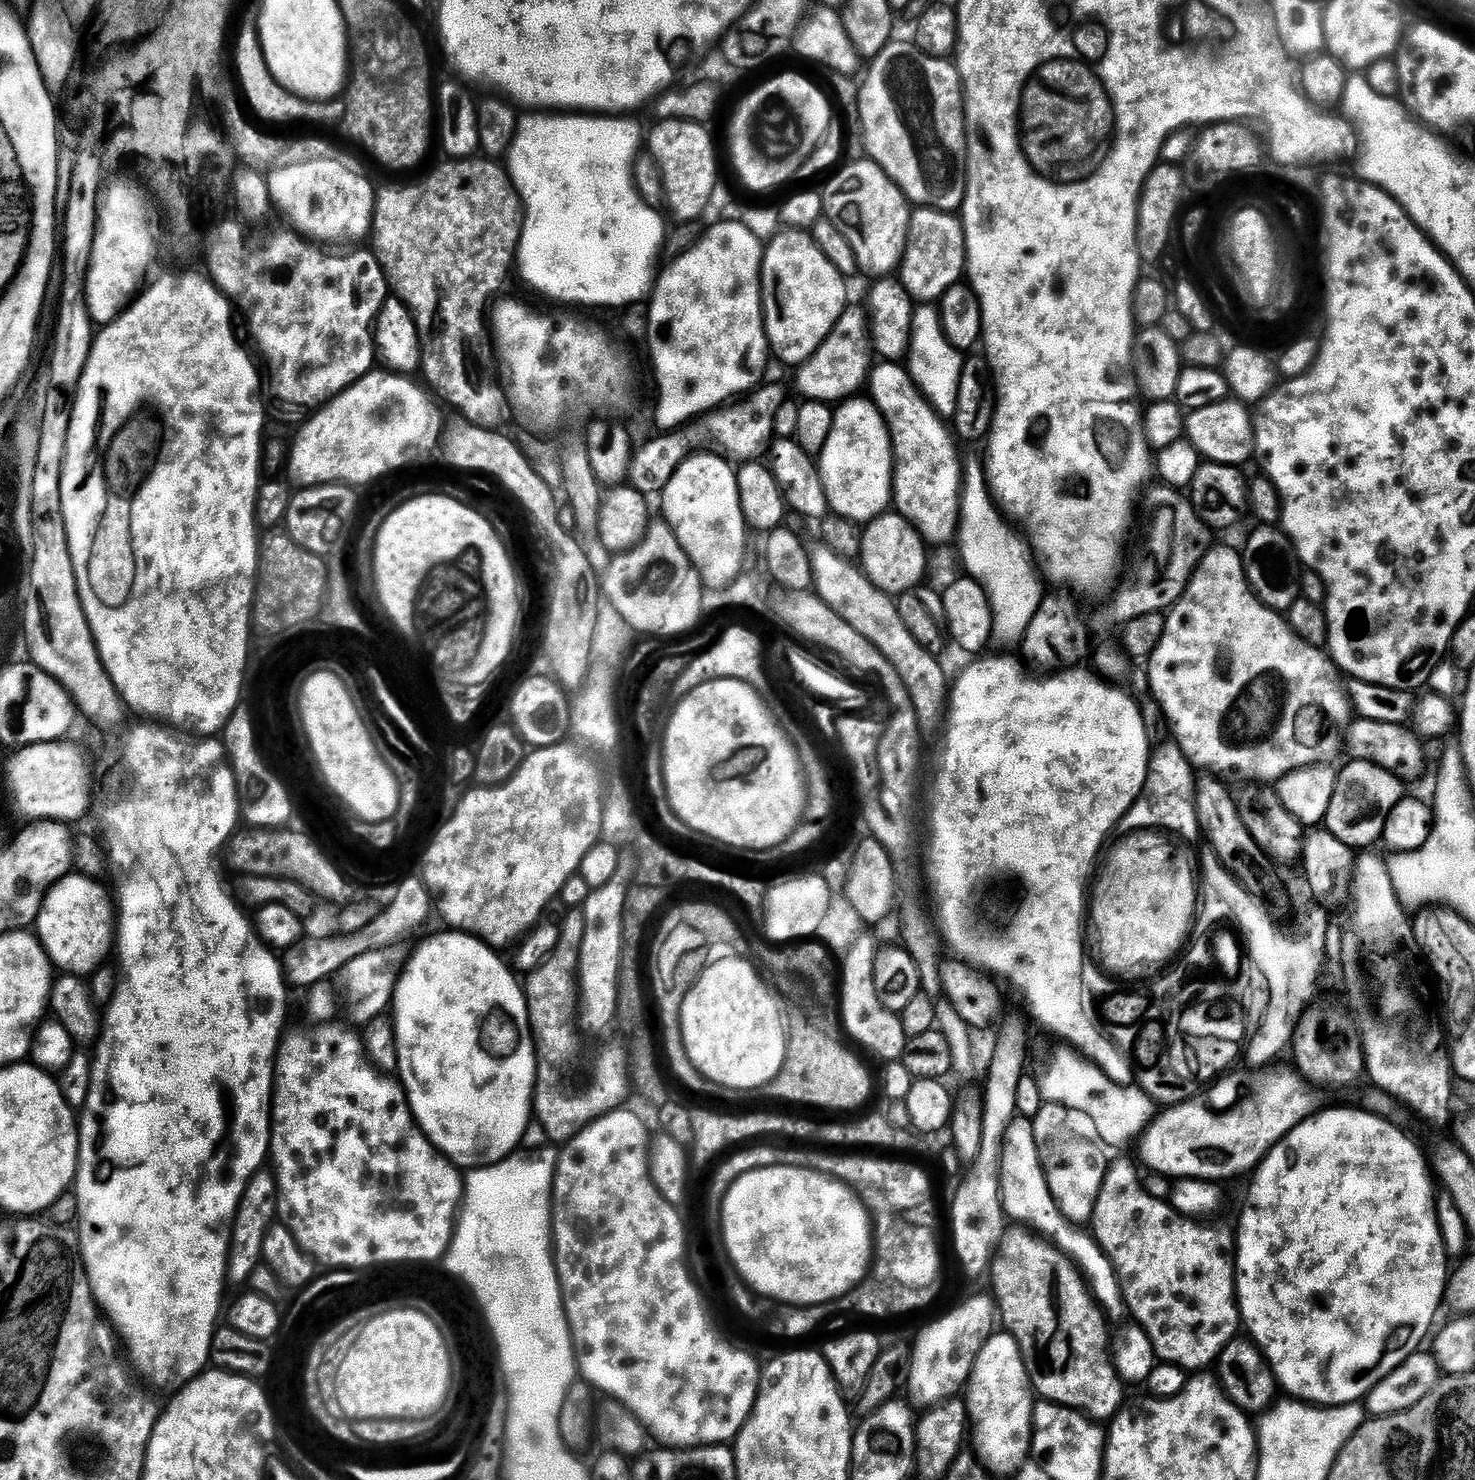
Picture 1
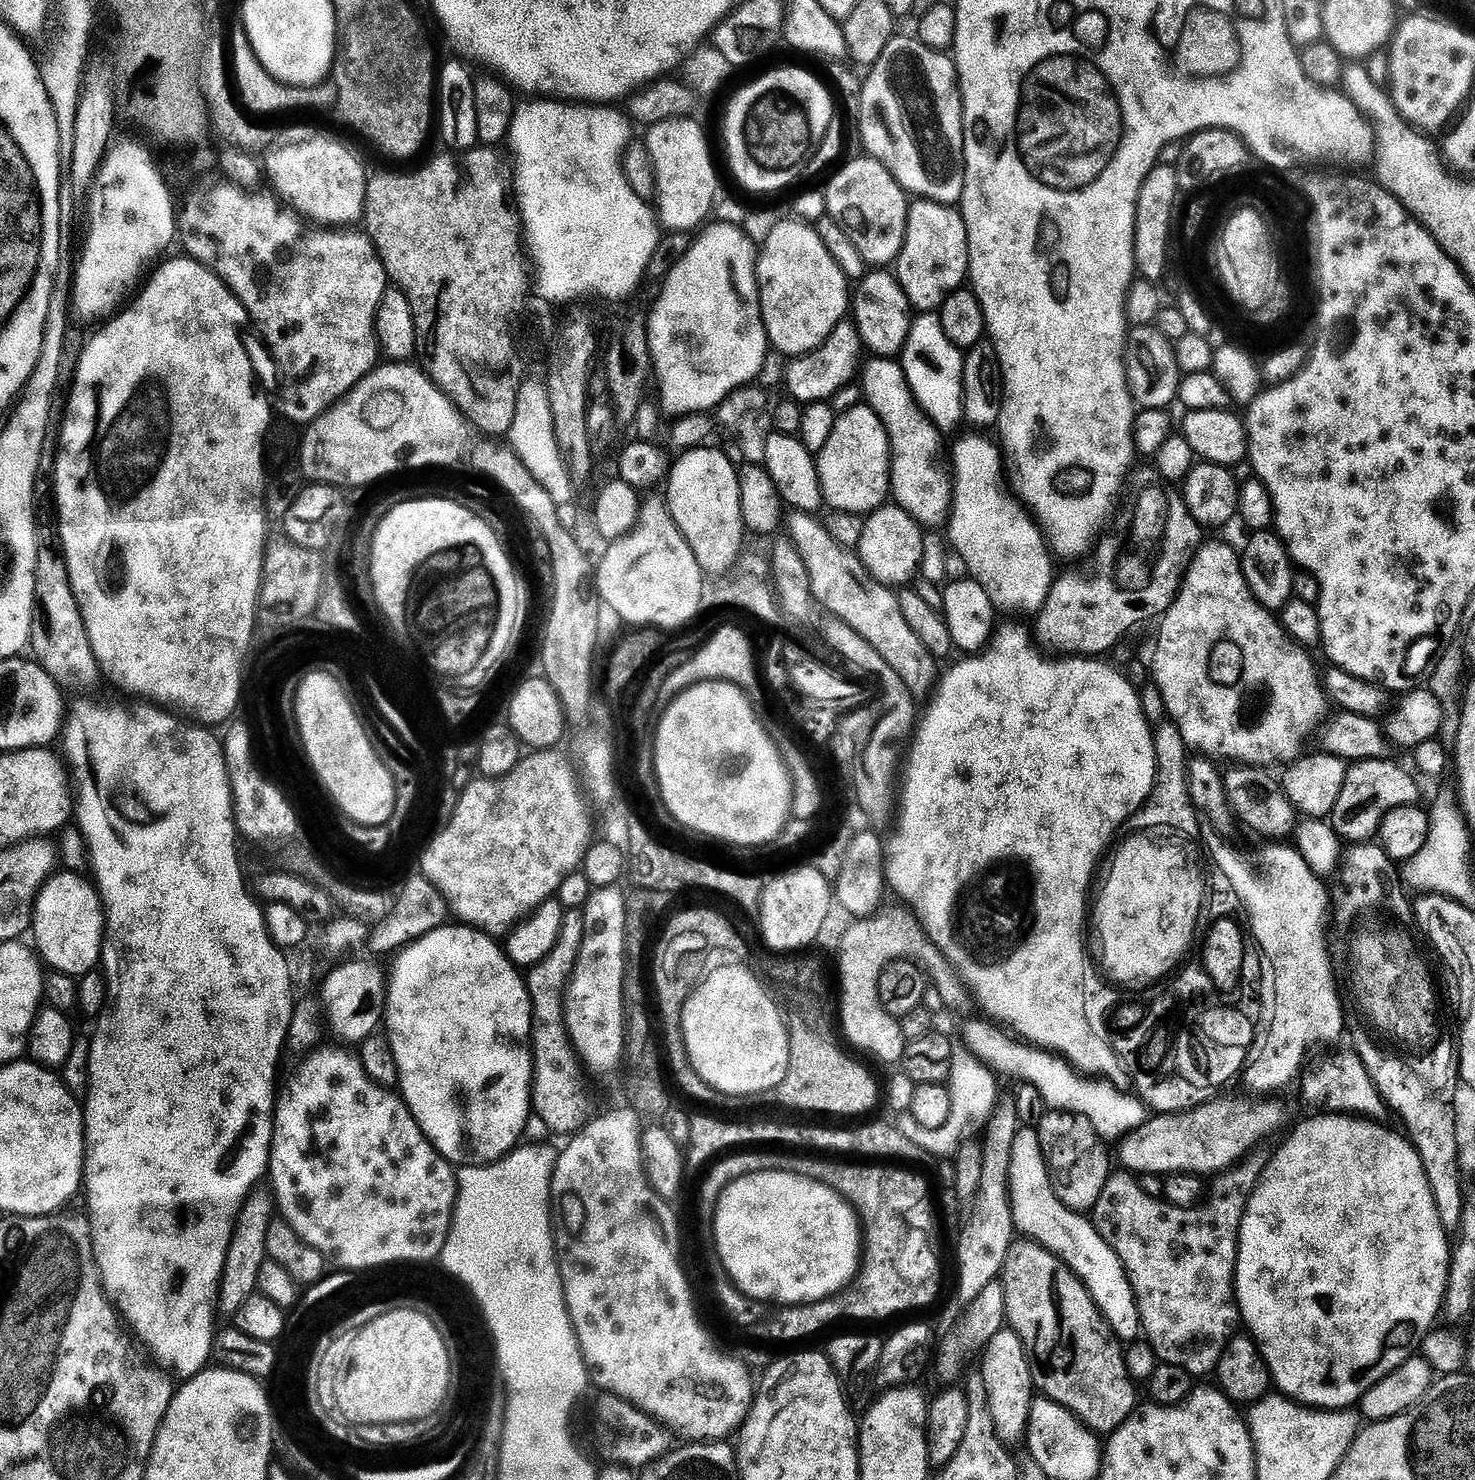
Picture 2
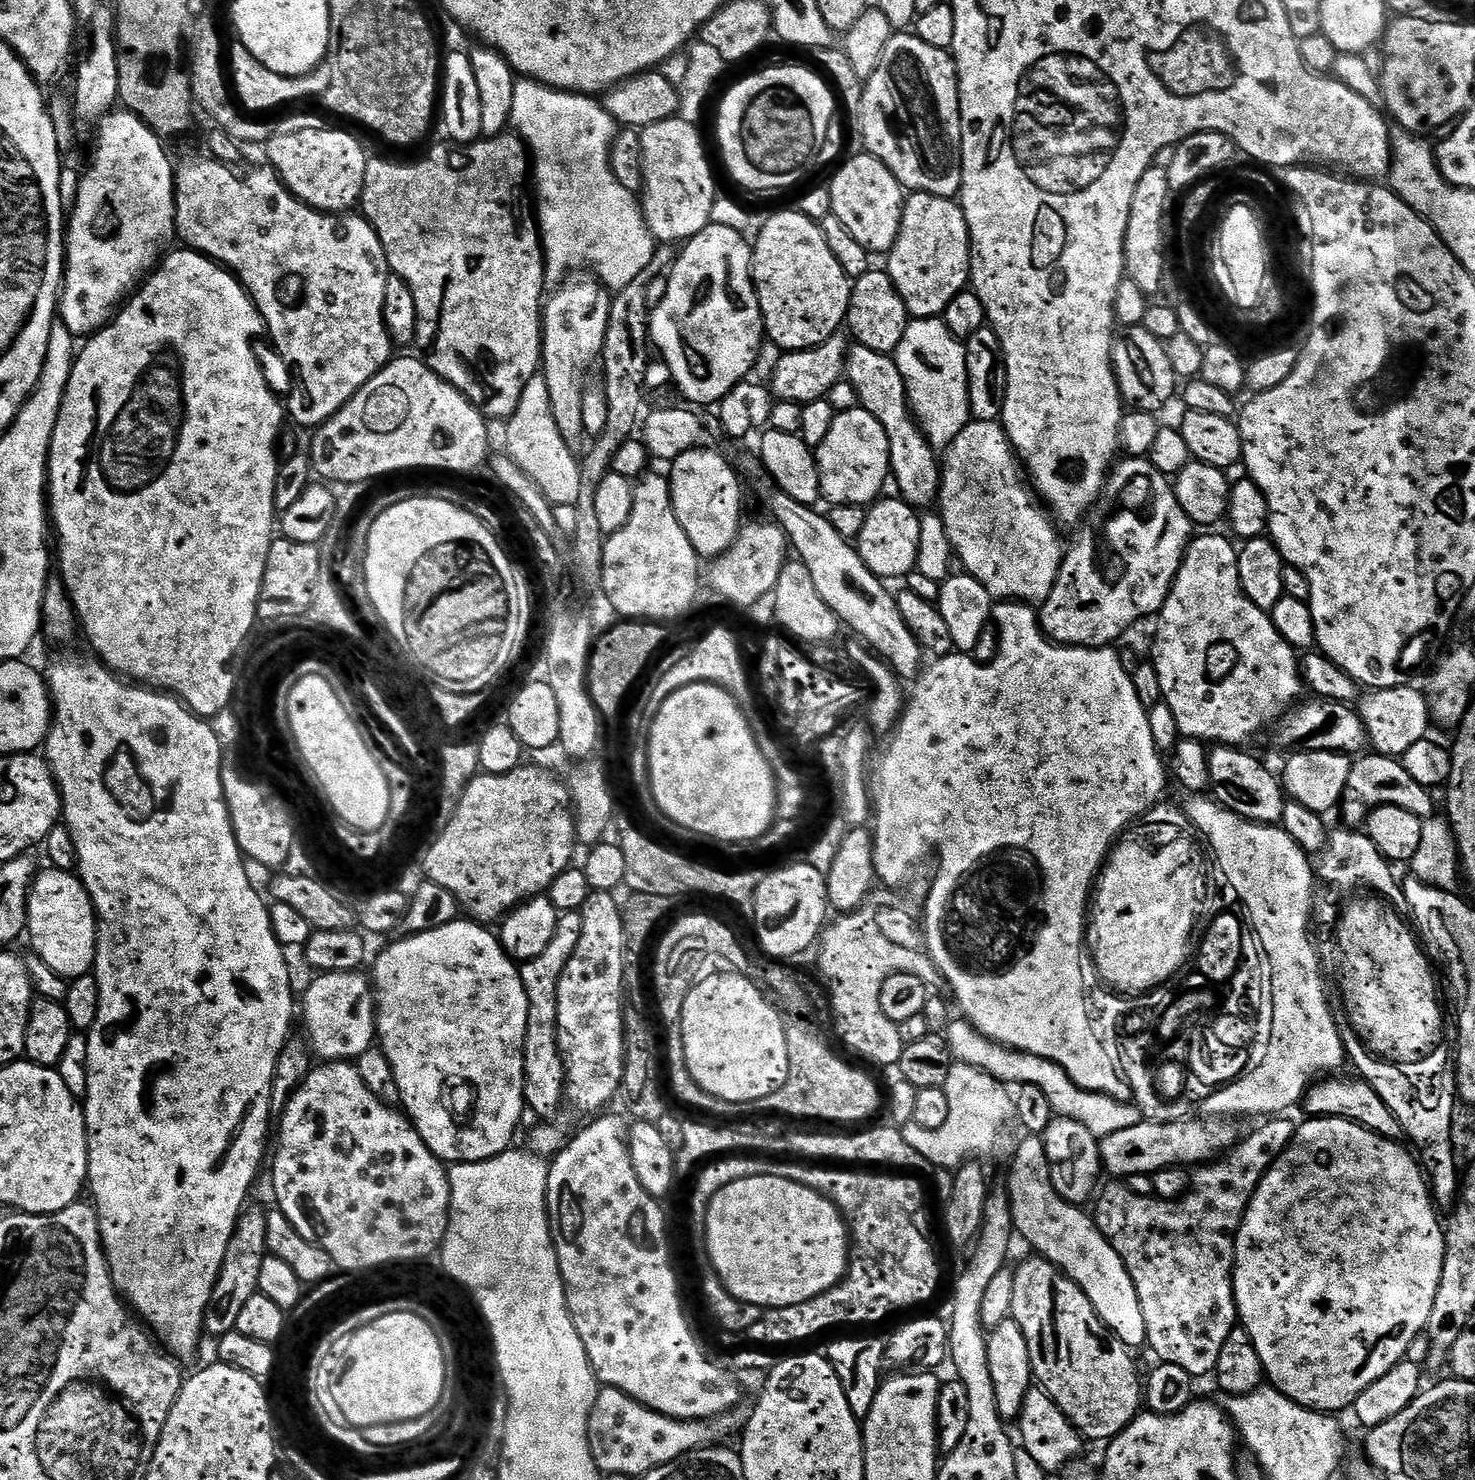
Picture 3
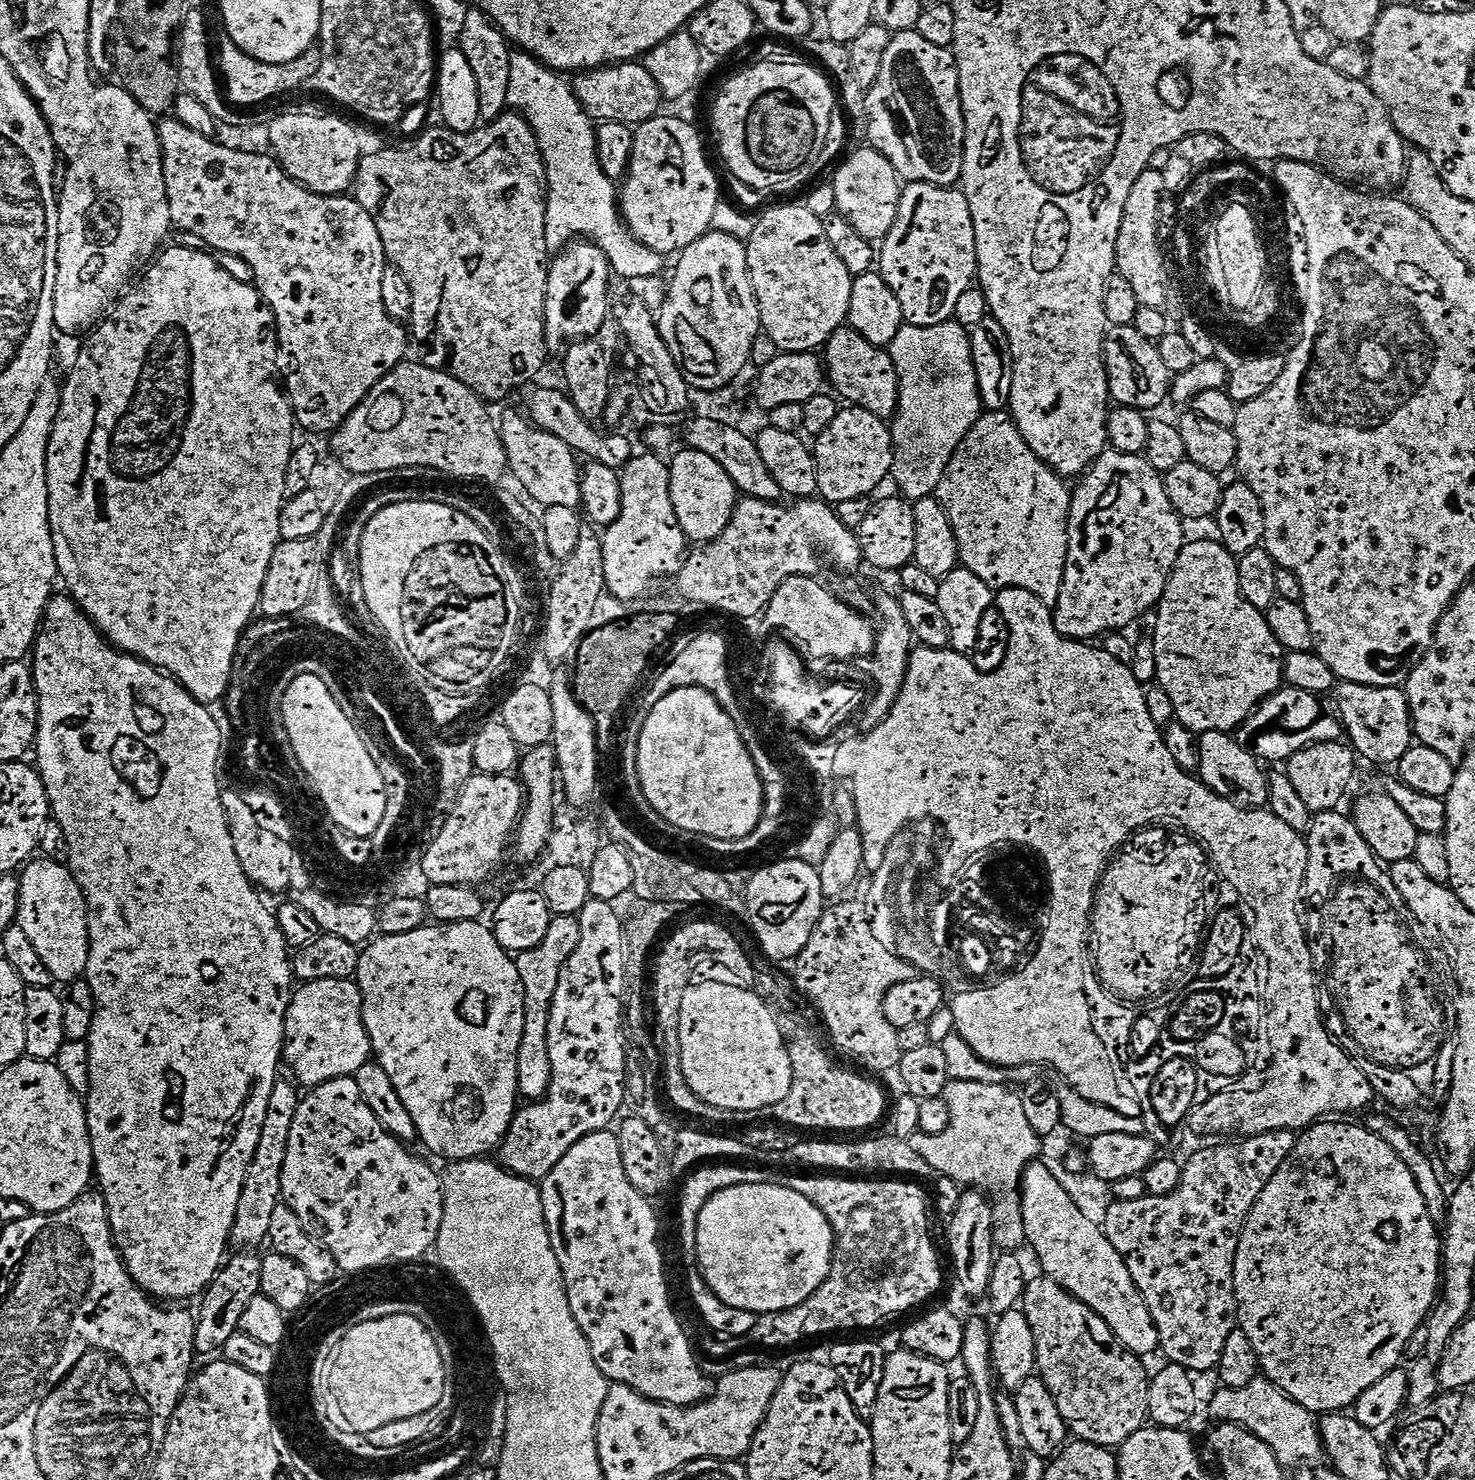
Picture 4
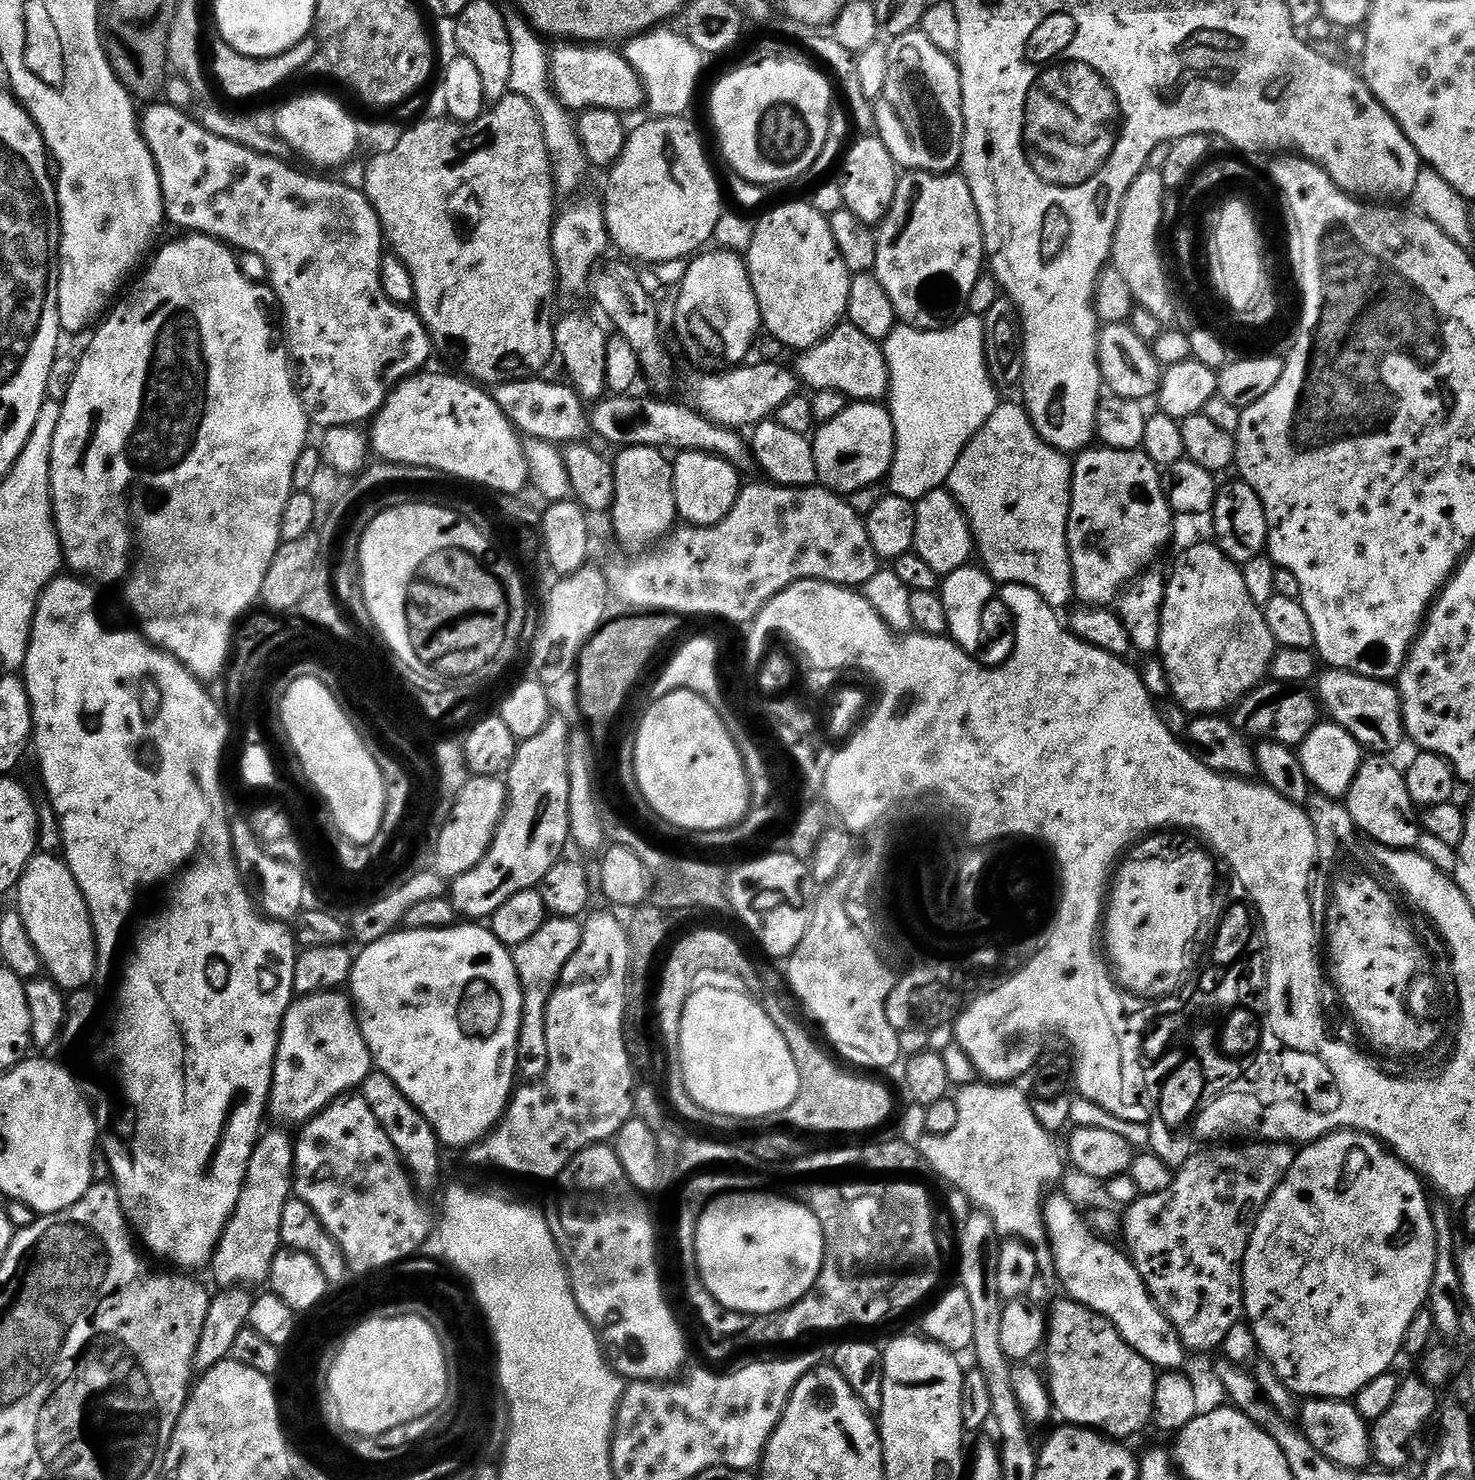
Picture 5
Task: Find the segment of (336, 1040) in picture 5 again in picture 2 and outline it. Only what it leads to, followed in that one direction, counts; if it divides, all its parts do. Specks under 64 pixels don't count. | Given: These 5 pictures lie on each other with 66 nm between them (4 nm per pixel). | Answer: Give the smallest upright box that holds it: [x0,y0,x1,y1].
[322,964,386,1042]

